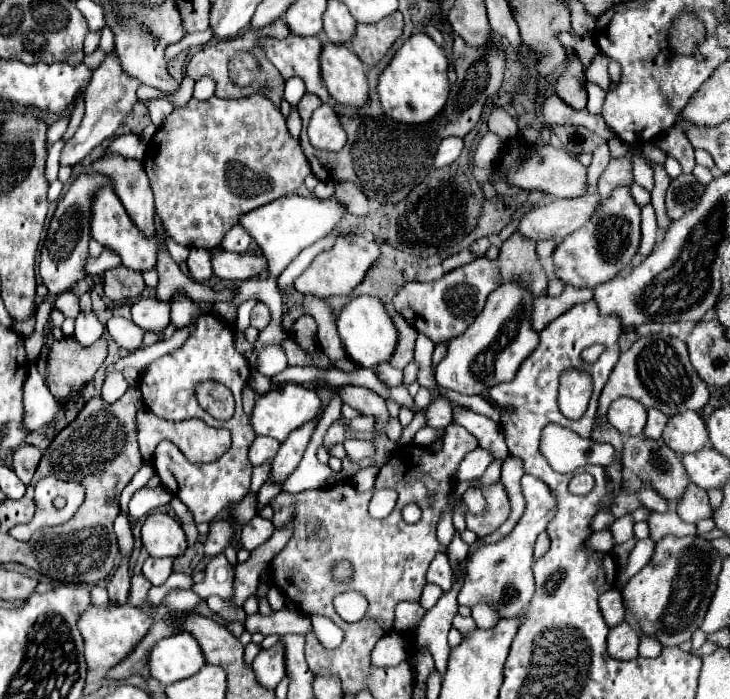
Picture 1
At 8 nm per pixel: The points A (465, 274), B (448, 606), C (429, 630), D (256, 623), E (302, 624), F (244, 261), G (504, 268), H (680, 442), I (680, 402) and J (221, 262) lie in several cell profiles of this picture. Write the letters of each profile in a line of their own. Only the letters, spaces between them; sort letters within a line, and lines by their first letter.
A G
B C
D E
F J
H
I

